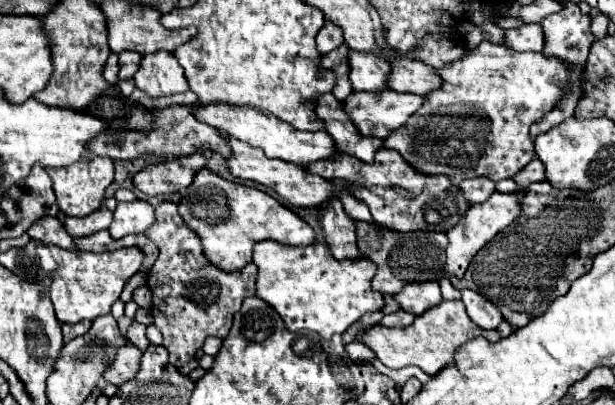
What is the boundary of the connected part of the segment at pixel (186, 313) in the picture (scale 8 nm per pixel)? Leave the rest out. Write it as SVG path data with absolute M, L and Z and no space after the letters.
M164 201L156 207L156 223L146 229L146 237L160 249L154 267L148 271L148 289L152 291L154 325L162 333L162 345L174 367L186 365L204 345L206 337L226 337L234 313L242 301L256 293L258 269L250 263L238 273L226 273L214 267L202 253L200 239L188 229L178 207Z

